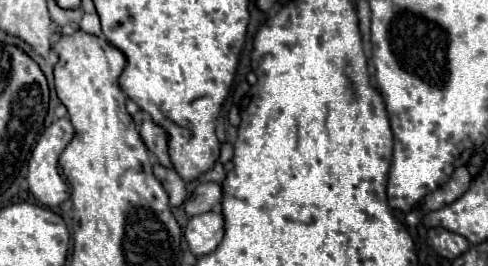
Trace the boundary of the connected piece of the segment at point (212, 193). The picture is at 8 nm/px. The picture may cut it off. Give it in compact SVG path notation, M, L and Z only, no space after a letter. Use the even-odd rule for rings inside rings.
M202 182L198 184L198 188L194 190L194 194L190 196L190 200L186 200L186 214L188 216L196 216L196 214L204 214L210 212L222 198L222 188L218 182Z

